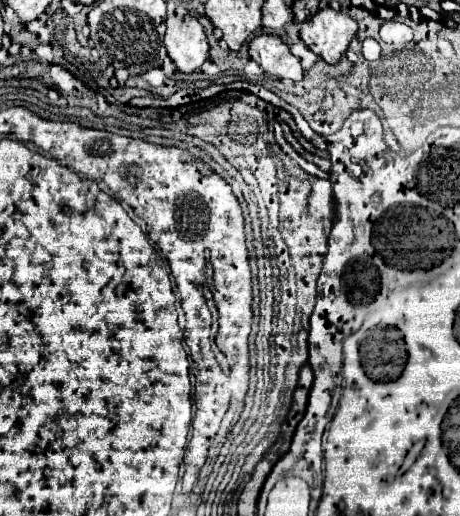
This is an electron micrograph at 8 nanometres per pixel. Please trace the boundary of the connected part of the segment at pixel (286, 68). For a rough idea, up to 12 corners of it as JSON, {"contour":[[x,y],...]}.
{"contour":[[274,34],[250,42],[250,58],[264,72],[298,82],[300,60]]}

